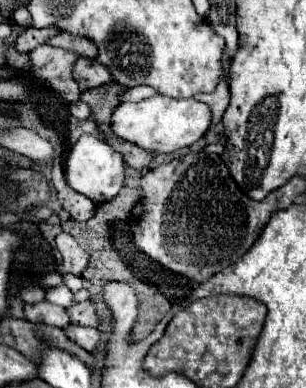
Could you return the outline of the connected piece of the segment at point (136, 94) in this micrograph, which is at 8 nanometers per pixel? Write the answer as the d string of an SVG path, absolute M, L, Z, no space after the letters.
M136 87L136 89L126 89L122 93L122 99L120 101L140 101L140 99L146 99L150 95L154 95L156 91L152 87Z

